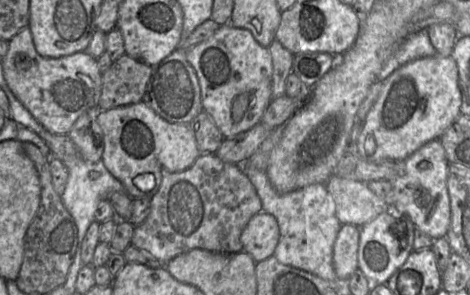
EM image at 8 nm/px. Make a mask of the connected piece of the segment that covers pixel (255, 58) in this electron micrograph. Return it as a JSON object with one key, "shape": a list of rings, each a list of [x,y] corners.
{"shape":[[[222,25],[208,40],[187,50],[187,61],[198,77],[204,111],[211,117],[225,139],[233,138],[261,122],[273,100],[273,65],[269,49],[261,46],[246,29]]]}

